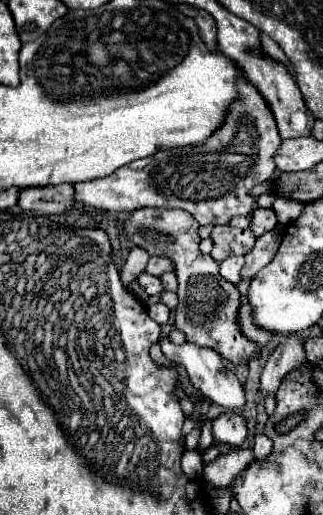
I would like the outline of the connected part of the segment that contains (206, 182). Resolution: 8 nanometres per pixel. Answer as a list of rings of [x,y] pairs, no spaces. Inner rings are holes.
[[[240,79],[238,91],[242,101],[230,107],[226,125],[222,125],[210,141],[196,147],[156,153],[154,157],[124,165],[118,173],[102,177],[102,181],[74,185],[76,201],[106,212],[132,213],[144,207],[184,209],[192,213],[200,225],[224,225],[230,223],[232,217],[250,215],[254,209],[250,191],[254,185],[274,177],[274,155],[282,139],[262,95],[246,79]]]

